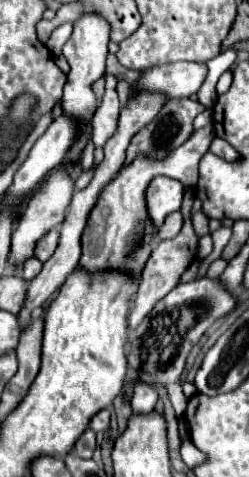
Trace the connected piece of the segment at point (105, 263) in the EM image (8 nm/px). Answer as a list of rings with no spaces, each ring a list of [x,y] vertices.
[[[212,126],[196,130],[192,138],[166,154],[164,158],[148,158],[146,154],[138,154],[130,164],[124,164],[120,172],[104,186],[104,190],[98,196],[98,202],[90,210],[84,234],[82,234],[82,258],[80,264],[86,270],[104,270],[104,268],[122,268],[122,270],[136,270],[136,274],[142,272],[144,262],[148,260],[148,254],[152,250],[152,222],[148,222],[146,206],[144,206],[144,190],[148,182],[158,176],[170,176],[178,178],[184,186],[194,186],[198,180],[198,162],[208,152],[208,146],[214,138]]]

